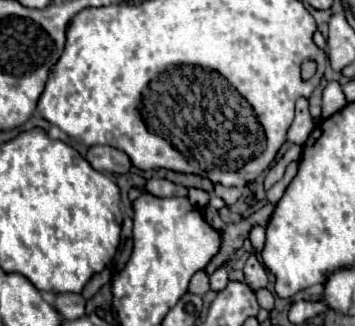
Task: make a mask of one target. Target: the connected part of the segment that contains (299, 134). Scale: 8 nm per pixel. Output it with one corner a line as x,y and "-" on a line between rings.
300,97
296,101
296,119
288,129
288,141
294,145
304,145
312,129
314,129
314,121
308,113
308,99

